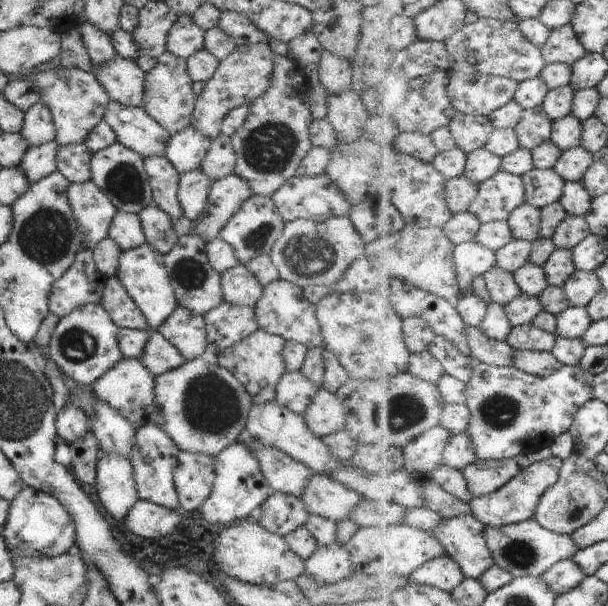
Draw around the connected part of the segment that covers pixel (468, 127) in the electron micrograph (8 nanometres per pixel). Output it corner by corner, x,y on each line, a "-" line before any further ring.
458,112
453,119
451,128
458,147
467,155
485,148
495,131
495,125
490,117
461,112

